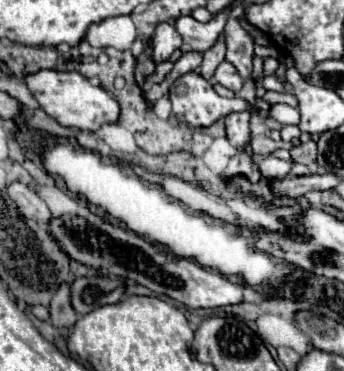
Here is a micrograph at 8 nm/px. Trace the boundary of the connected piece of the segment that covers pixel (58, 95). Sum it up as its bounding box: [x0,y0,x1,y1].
[26,70,122,132]

